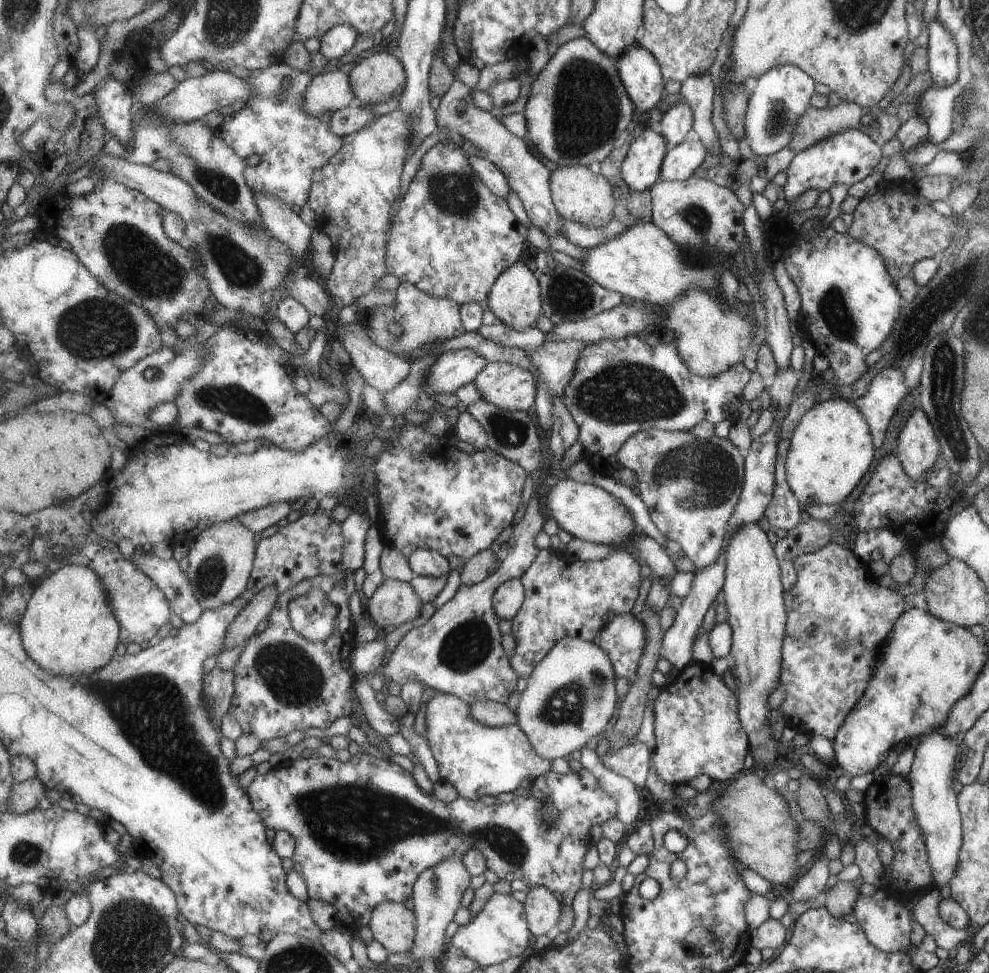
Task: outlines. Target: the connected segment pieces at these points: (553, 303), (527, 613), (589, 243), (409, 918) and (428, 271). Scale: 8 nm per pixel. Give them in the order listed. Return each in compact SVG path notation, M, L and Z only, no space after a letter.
M558 265L548 273L537 273L542 288L544 315L558 325L560 322L582 321L597 316L600 312L621 304L623 295L595 282L587 273L575 268Z
M627 545L617 547L607 558L598 561L584 561L571 556L561 558L551 548L541 549L531 568L522 576L526 599L520 613L512 620L511 634L515 638L516 650L511 660L519 676L529 679L540 662L562 638L580 636L593 641L611 617L631 612L639 598L641 580L646 574L645 566L633 556L633 551Z
M615 218L604 227L590 227L589 225L565 220L562 232L571 243L589 250L623 234L630 228Z
M385 901L375 907L372 920L368 924L377 939L390 953L410 952L416 943L417 917L414 910L409 910L404 903Z
M449 139L442 140L422 157L420 168L397 209L388 242L388 272L435 298L448 298L460 305L487 302L497 278L521 258L527 242L527 228L519 223L506 198L497 196L481 180L471 158L463 154L460 145Z

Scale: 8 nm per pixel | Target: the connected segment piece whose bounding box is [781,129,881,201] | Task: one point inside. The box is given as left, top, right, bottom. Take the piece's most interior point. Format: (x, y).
(843, 158)

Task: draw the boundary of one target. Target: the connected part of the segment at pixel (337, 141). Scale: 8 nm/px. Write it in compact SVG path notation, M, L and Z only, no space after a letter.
M285 62L275 63L261 70L253 69L245 80L251 83L254 95L246 100L244 108L225 117L223 124L217 128L219 136L246 160L248 165L244 175L255 194L270 194L291 206L296 204L301 207L309 203L316 170L323 168L344 145L344 137L332 131L332 116L335 111L310 115L306 109L304 96L308 93L313 77L308 71L293 68Z

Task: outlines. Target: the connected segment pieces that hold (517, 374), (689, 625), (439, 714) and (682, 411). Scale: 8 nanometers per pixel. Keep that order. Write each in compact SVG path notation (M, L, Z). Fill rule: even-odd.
M489 362L474 384L481 398L508 411L532 412L536 404L538 380L531 370L519 365Z
M725 546L720 550L719 557L715 562L699 572L696 572L691 592L684 598L681 606L677 609L677 613L673 624L668 628L663 637L661 646L661 655L677 668L684 669L693 661L693 642L695 637L700 634L703 626L703 620L709 612L709 606L713 602L717 593L722 590L724 583L724 552Z
M429 691L425 725L428 744L441 778L455 785L461 797L478 801L483 796L513 792L522 780L547 776L551 761L537 754L520 724L500 727L477 722L467 703L449 693Z
M631 335L624 339L591 343L584 350L579 365L576 366L576 376L567 385L563 397L580 426L578 440L584 444L585 457L595 472L610 475L625 485L637 485L640 481L639 475L634 470L624 467L618 457L621 447L629 437L649 429L689 431L703 421L714 425L729 419L729 416L737 412L737 404L743 400L741 390L749 376L749 370L741 363L714 377L696 375L683 360L675 340L667 344L658 340L657 344L648 347L647 344L643 344L643 339Z

